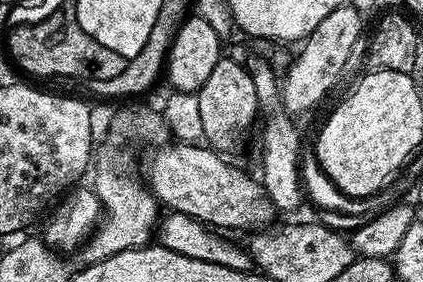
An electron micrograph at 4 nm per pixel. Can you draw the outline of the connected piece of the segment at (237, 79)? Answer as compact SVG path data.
M222 58L215 62L215 70L211 70L207 82L196 92L199 98L199 111L203 122L203 140L208 147L222 153L229 151L245 136L245 131L259 116L255 82L251 82L248 67L240 60Z

